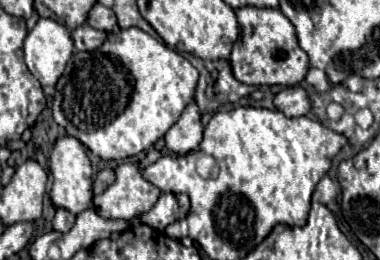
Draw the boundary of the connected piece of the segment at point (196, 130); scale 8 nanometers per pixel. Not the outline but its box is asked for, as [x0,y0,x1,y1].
[166,102,204,154]

